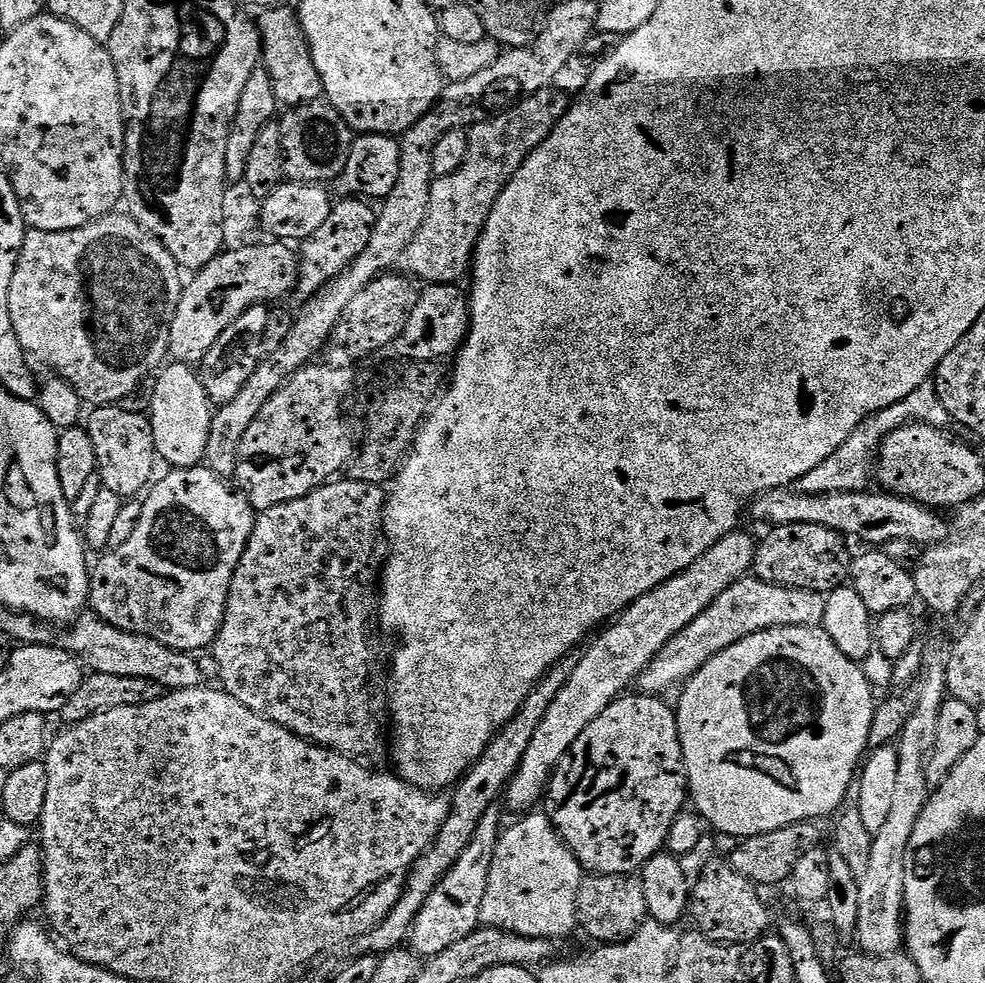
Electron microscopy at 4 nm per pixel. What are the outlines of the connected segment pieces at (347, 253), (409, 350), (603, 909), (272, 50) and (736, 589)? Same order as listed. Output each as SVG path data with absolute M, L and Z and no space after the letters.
M363 198L337 199L333 203L326 222L299 245L300 276L294 287L297 293L300 291L304 298L317 296L331 280L341 276L359 256L364 255L376 229L378 212L371 206L373 205Z
M428 284L417 295L414 306L406 318L406 326L394 345L405 356L405 361L419 362L422 360L439 361L440 356L451 357L460 351L464 337L468 334L470 319L470 296L467 291L455 284Z
M590 874L580 884L579 929L596 940L595 943L621 944L628 941L649 919L643 881L634 876L597 876Z
M288 10L275 14L277 16L273 20L259 21L258 27L262 41L262 66L270 74L277 105L285 109L297 108L300 104L321 99L324 96L322 74L318 74L318 66L314 66L314 58L299 19L294 18L293 13L291 16Z
M749 574L744 579L734 582L713 602L706 611L698 614L686 630L674 634L666 646L642 670L636 679L635 687L644 694L664 694L667 688L683 685L710 658L722 654L730 646L742 642L742 638L750 638L750 634L758 634L762 630L774 630L786 626L806 626L814 628L823 625L826 618L827 595L823 592L812 592L809 588L798 588L787 584L771 584Z

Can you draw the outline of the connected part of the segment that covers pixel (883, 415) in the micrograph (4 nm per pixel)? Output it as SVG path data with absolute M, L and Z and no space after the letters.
M929 382L918 386L918 390L910 394L910 398L902 398L902 402L894 402L894 406L886 406L886 410L878 410L870 414L870 418L858 422L858 430L854 430L854 434L850 434L850 438L846 438L846 442L842 442L842 446L838 446L838 450L834 450L834 454L826 458L826 462L821 462L815 470L810 470L810 474L801 478L798 482L799 490L810 495L822 495L824 492L861 491L863 484L860 483L864 480L864 471L868 466L870 468L868 456L875 457L879 453L880 443L895 428L901 428L903 424L913 422L942 429L947 429L953 423L950 410L946 410L946 406L942 406L942 398L938 398L935 383Z

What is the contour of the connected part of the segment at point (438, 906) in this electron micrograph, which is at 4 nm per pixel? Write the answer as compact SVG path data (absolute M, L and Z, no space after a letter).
M497 803L486 810L482 821L474 832L474 838L467 844L466 850L458 858L447 875L436 885L430 898L412 924L410 944L424 958L431 958L448 950L456 942L475 932L480 924L482 902L489 881L490 867L493 866L494 854L497 852L497 842L504 822L502 822L503 807Z

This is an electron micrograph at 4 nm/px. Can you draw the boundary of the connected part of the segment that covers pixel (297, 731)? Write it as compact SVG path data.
M340 478L323 484L294 502L279 504L267 512L259 513L249 544L245 553L240 556L233 581L230 582L229 600L226 602L220 633L216 635L216 643L210 648L210 652L216 655L216 668L220 671L219 683L223 691L238 698L238 702L254 710L254 714L265 716L270 722L289 728L295 736L319 744L321 748L331 748L342 753L349 751L349 744L360 748L366 742L366 752L372 756L386 744L386 704L383 699L376 700L371 680L372 671L376 668L376 652L372 649L372 624L374 628L374 621L378 616L378 581L382 576L382 564L379 559L376 561L376 555L379 552L381 555L382 552L385 503L386 492L381 485Z

